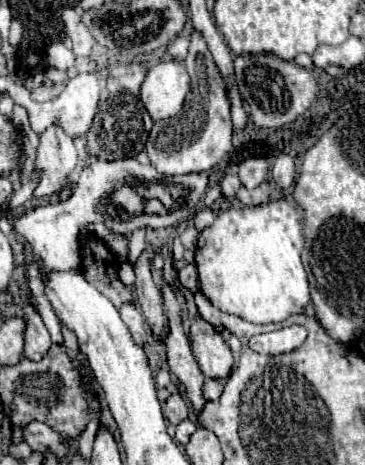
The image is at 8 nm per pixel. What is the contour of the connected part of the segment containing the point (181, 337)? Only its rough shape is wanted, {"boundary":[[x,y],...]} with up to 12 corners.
{"boundary":[[165,288],[167,362],[199,412],[201,374],[181,326],[179,300]]}

